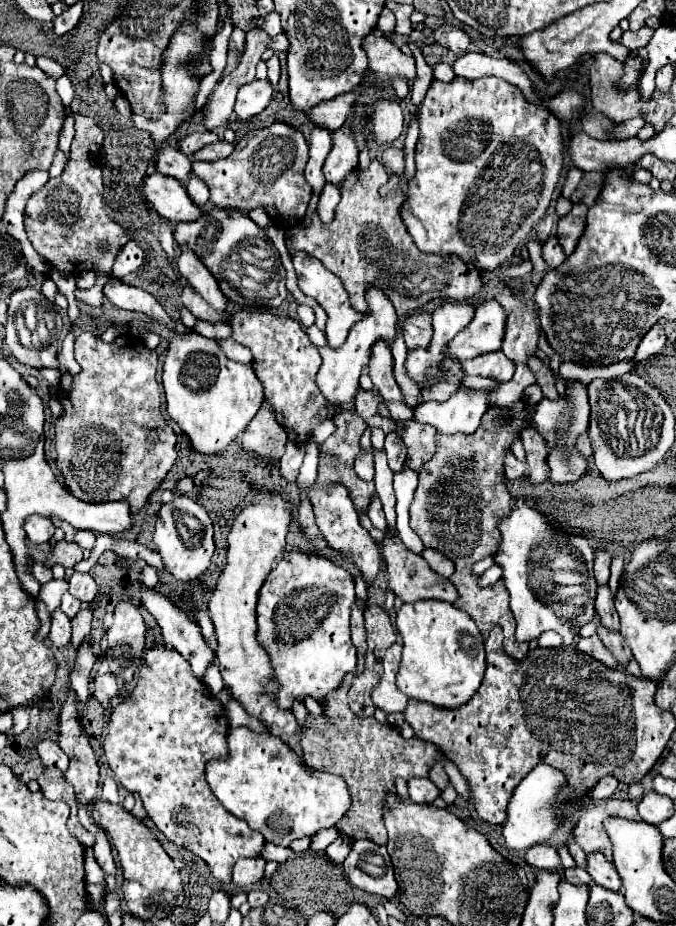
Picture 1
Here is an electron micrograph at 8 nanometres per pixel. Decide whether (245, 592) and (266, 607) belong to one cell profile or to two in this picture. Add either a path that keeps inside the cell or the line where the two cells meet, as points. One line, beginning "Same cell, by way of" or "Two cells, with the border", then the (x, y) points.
Two cells, with the border (285, 551), (282, 557), (276, 561), (263, 587), (259, 590), (256, 605), (256, 621), (258, 626), (256, 639), (269, 655), (278, 686)

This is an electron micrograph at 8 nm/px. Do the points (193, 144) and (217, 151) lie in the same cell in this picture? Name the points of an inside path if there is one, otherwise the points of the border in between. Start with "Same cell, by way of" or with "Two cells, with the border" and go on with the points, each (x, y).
Two cells, with the border (192, 157), (192, 155), (195, 152), (197, 152), (197, 150), (200, 150), (201, 148), (208, 146), (209, 144), (216, 144), (220, 141)

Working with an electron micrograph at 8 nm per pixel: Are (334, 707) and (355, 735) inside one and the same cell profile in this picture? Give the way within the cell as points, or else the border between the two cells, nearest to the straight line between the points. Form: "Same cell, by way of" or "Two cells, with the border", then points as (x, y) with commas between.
Same cell, by way of (349, 719)

